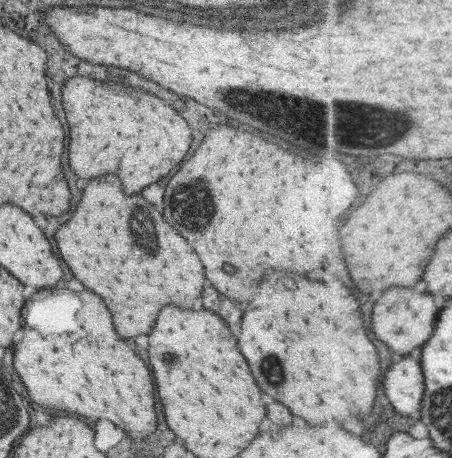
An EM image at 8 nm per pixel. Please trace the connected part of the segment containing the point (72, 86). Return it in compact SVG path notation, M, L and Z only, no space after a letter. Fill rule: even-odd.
M73 77L63 87L63 107L67 113L67 121L69 121L67 125L69 125L71 171L83 179L93 179L105 173L113 173L121 179L123 191L127 195L139 193L141 189L169 175L177 165L183 163L193 143L191 127L183 117L177 115L175 109L171 109L167 103L163 103L161 99L149 93L125 89L121 85L115 85L115 82L101 83L89 77Z

